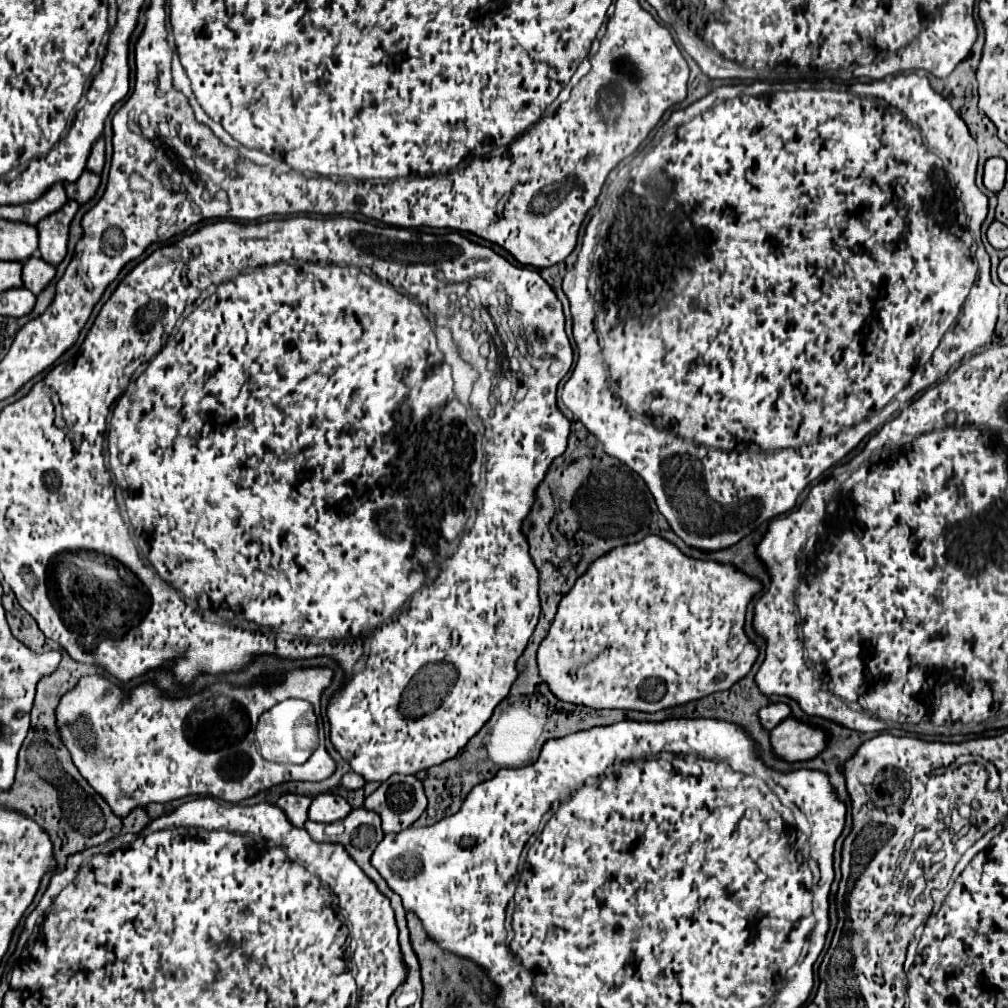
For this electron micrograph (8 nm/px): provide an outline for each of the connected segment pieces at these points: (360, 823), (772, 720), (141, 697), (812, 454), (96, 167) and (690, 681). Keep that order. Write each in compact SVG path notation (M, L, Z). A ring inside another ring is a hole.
M366 808L352 810L350 816L344 818L344 828L346 828L346 830L344 830L342 836L324 836L324 824L312 822L312 820L308 820L308 822L304 824L304 828L306 828L306 832L312 836L312 840L316 840L316 842L338 842L338 844L344 844L344 846L346 846L346 850L350 852L350 856L354 858L354 862L362 868L362 872L374 880L374 884L378 886L378 890L380 890L384 896L390 898L392 908L394 908L394 912L396 912L396 922L398 922L398 928L400 928L400 946L412 946L412 944L410 944L408 926L406 926L406 912L404 912L404 908L402 908L402 898L400 898L394 890L388 888L386 880L384 880L384 878L376 872L376 868L370 864L370 856L372 856L374 848L376 848L376 846L382 842L382 838L384 838L384 832L382 832L382 826L380 826L380 816L378 816L378 812L372 812L372 810L366 810Z
M778 702L778 704L770 704L770 706L762 708L758 714L760 714L762 726L766 730L774 730L782 720L786 720L790 716L790 706L784 702Z
M302 668L284 674L282 684L272 688L214 684L200 694L170 700L146 684L124 700L122 690L100 674L84 676L58 704L60 736L80 774L118 816L136 806L192 794L238 802L280 782L320 782L334 772L334 760L324 746L318 746L304 764L276 764L264 760L254 742L256 722L266 710L292 696L320 696L330 680L328 668ZM84 734L90 736L86 742Z
M898 74L898 76L888 76L888 78L876 80L876 82L856 82L846 92L840 92L840 90L812 90L812 88L810 90L802 90L802 88L800 90L778 90L774 84L768 84L768 82L734 84L734 86L728 84L728 86L720 86L720 88L712 90L708 96L696 100L688 108L672 112L672 116L668 118L666 124L670 124L668 132L660 138L660 142L656 142L642 156L640 164L636 164L628 172L626 182L620 188L616 188L616 192L608 200L608 206L602 208L604 214L600 212L595 214L588 223L588 226L596 225L596 234L598 234L596 244L594 244L594 252L592 250L593 246L589 246L588 243L584 244L583 240L582 248L575 264L567 269L563 277L562 288L570 303L573 336L574 340L576 340L576 346L578 346L578 362L574 366L574 372L572 372L570 380L564 384L562 400L574 412L574 416L602 442L606 454L610 454L614 458L620 458L628 468L632 468L634 472L638 472L644 478L648 490L652 492L652 496L654 496L654 500L658 504L658 510L664 514L664 518L668 518L668 524L672 526L672 530L686 544L690 544L694 548L700 548L700 550L718 550L718 548L726 548L726 546L736 544L740 538L748 536L762 522L766 522L766 520L770 520L770 518L774 518L774 516L778 516L782 512L792 510L796 506L796 500L798 500L800 492L812 480L816 480L830 466L834 466L846 454L850 454L870 432L878 430L894 412L898 412L904 402L912 400L924 388L940 382L948 374L948 370L954 364L958 364L966 354L970 354L970 352L974 354L976 350L984 348L992 340L992 336L994 336L994 328L996 328L996 320L998 320L998 296L1000 296L1000 290L996 286L978 286L976 284L976 272L980 270L980 268L978 269L980 256L988 256L988 262L990 262L990 257L981 241L982 226L980 226L980 236L976 236L976 240L972 240L974 236L970 236L970 232L966 228L966 220L968 218L966 218L966 212L964 212L962 202L960 202L960 196L966 194L966 188L968 188L966 184L976 184L978 164L976 140L972 138L972 134L970 134L968 126L964 124L964 120L952 110L950 102L944 96L940 96L938 92L932 90L932 86L930 86L926 76L920 76L920 74Z
M98 138L92 146L92 152L88 156L88 170L100 174L102 168L104 168L104 138Z
M648 534L636 544L612 548L596 558L560 600L556 618L538 646L540 678L558 700L596 710L624 708L658 712L728 690L750 672L758 658L756 644L746 638L744 622L746 606L760 590L762 582L758 578L730 564L686 556L676 544L658 534Z

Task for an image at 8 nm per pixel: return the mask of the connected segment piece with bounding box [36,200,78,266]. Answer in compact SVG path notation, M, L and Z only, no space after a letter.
M68 200L58 212L52 212L52 216L46 216L40 220L38 228L38 250L40 256L50 264L60 264L60 260L66 256L66 244L68 244L68 228L78 210L76 200Z

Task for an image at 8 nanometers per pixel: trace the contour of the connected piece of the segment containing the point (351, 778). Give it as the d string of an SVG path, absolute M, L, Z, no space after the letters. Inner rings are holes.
M348 772L342 776L342 786L348 788L348 790L356 790L356 788L362 788L366 782L362 776L356 776L356 772Z

